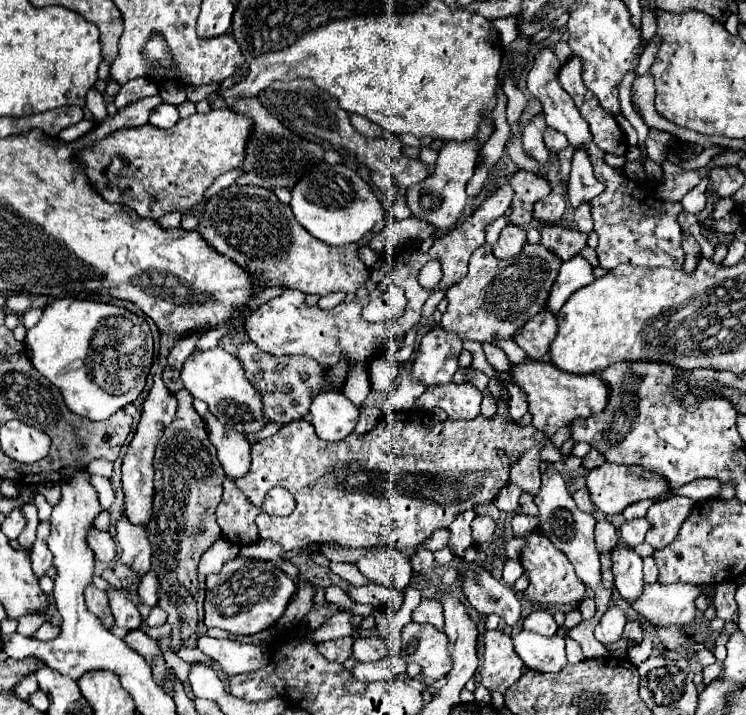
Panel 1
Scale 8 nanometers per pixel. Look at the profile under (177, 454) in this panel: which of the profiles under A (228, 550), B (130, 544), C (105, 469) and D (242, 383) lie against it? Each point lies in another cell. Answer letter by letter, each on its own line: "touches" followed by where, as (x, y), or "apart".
A: touches (208, 549)
B: touches (150, 545)
C: apart
D: touches (189, 392)

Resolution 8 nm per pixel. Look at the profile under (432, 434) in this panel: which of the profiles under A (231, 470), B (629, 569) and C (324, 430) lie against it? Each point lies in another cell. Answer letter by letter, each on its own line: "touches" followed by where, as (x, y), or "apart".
A: touches (249, 464)
B: apart
C: touches (325, 439)

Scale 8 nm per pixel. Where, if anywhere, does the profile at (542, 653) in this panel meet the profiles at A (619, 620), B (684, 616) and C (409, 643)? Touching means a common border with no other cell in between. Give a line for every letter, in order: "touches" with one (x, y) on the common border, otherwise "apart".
A: apart
B: apart
C: apart

